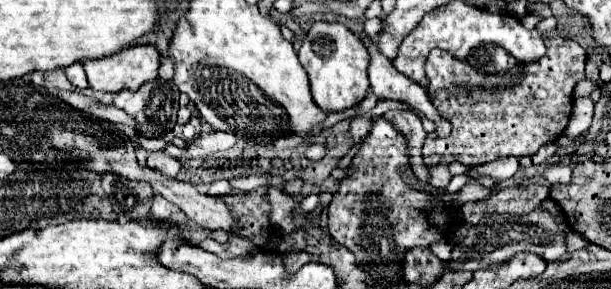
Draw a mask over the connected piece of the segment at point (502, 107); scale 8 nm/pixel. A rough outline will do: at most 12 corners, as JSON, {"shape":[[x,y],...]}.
{"shape":[[433,49],[427,95],[451,123],[427,167],[535,155],[565,131],[585,49],[501,73]]}

